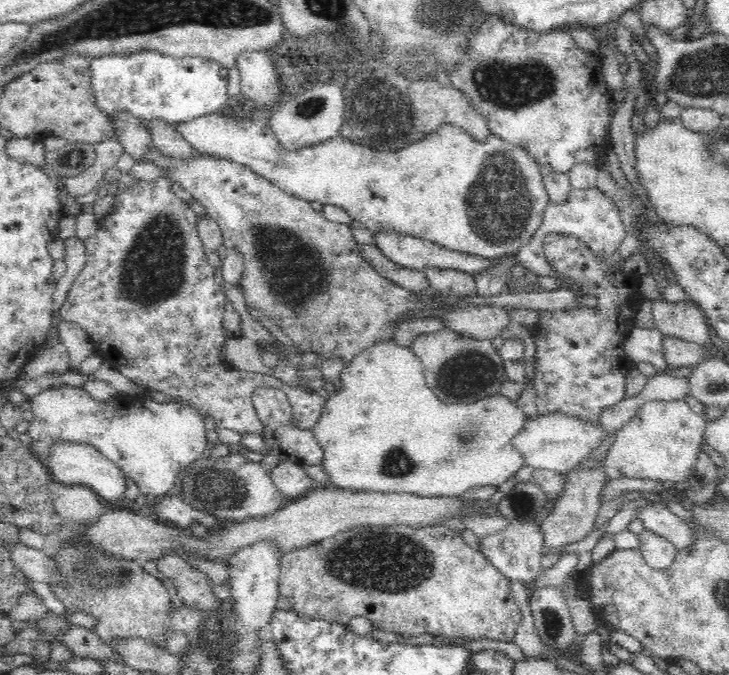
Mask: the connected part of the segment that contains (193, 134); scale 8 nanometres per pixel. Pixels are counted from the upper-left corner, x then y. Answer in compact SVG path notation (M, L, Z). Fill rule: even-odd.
M216 111L188 122L173 123L173 127L198 154L244 165L284 192L308 202L340 206L353 220L360 221L373 232L397 231L479 257L496 258L517 253L540 228L549 204L541 168L521 146L514 146L491 132L484 142L478 142L462 127L453 124L436 128L424 142L384 154L372 152L371 148L353 143L342 135L313 146L282 149L265 115L230 117Z

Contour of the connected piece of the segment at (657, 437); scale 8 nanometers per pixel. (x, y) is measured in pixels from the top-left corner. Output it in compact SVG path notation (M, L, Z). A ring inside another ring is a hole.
M654 400L646 402L634 419L614 438L605 456L609 478L641 478L691 483L698 454L705 441L707 420L695 414L686 401Z

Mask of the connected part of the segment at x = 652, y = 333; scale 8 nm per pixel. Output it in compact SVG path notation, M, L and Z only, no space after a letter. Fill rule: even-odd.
M634 328L628 337L629 343L624 347L626 356L633 364L652 363L659 372L668 368L663 355L663 334L658 329Z

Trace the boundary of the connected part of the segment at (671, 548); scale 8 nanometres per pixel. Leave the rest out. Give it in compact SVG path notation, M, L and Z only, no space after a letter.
M648 529L638 535L638 540L640 552L648 566L664 570L673 565L679 550L669 540Z

